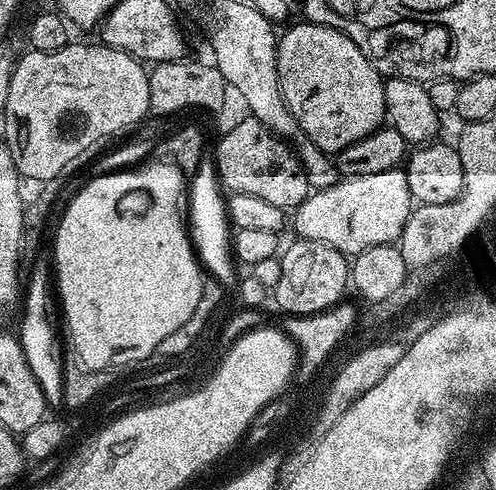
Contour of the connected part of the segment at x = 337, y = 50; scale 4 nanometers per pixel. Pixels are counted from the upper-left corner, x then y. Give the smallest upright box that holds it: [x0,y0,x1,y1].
[275,20,387,156]

